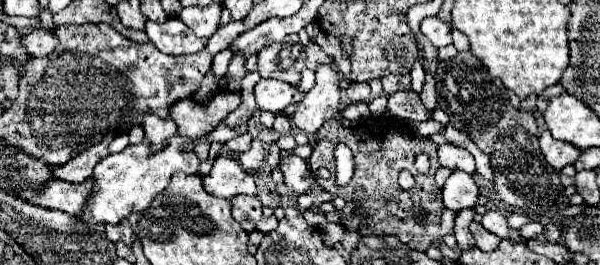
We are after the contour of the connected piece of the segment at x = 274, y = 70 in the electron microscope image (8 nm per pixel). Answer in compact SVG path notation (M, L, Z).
M279 41L259 51L259 75L291 85L301 81L305 67L305 45L299 41Z

